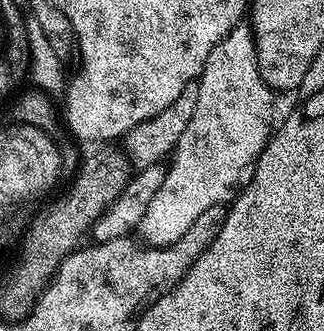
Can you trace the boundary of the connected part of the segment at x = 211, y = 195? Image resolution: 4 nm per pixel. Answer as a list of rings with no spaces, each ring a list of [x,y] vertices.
[[[248,24],[235,26],[223,40],[215,43],[215,51],[207,55],[207,63],[195,84],[199,99],[195,99],[195,112],[191,114],[191,123],[187,123],[183,135],[179,135],[179,143],[173,150],[165,170],[163,187],[155,191],[155,199],[147,203],[147,212],[137,224],[136,232],[141,233],[142,237],[140,240],[149,247],[175,243],[175,239],[180,239],[186,233],[187,227],[191,227],[191,223],[195,223],[195,219],[199,219],[199,215],[207,211],[207,207],[232,202],[255,175],[259,155],[275,132],[275,93],[267,83],[263,83],[259,75],[253,30]]]

